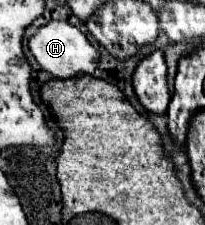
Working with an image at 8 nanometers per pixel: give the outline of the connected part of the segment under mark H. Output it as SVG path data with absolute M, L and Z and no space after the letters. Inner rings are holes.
M49 22L37 30L29 40L29 50L43 70L53 78L73 78L77 74L93 74L99 64L99 50L87 40L87 36L69 22Z

